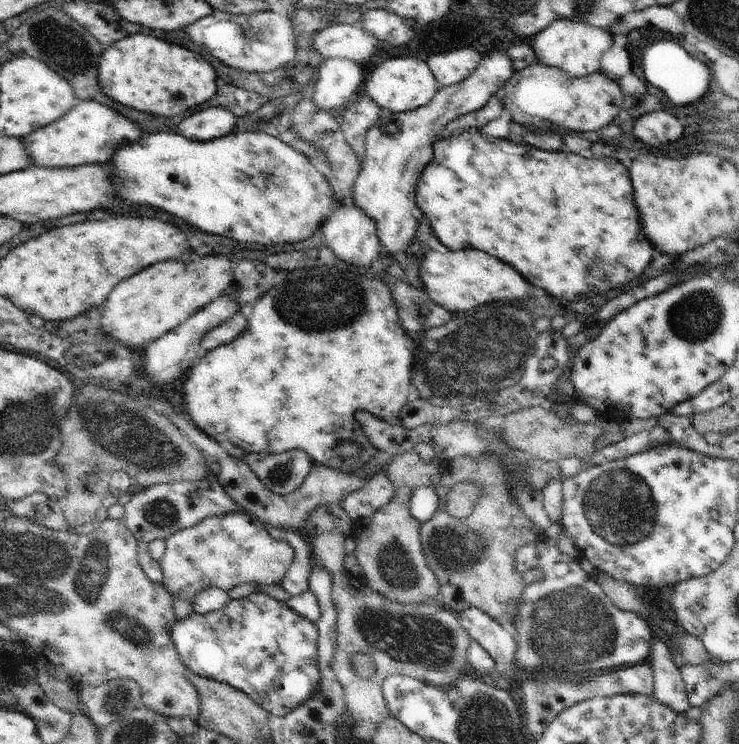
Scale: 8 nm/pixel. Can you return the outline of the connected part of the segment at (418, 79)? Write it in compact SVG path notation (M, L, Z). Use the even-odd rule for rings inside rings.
M390 58L380 66L376 66L372 74L367 76L361 94L372 98L376 104L385 109L386 113L403 113L424 106L442 87L432 74L427 61L418 58Z

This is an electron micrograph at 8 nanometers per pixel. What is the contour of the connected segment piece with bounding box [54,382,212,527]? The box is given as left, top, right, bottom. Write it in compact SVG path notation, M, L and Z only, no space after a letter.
M97 382L86 384L80 394L74 396L70 410L61 422L59 437L62 446L54 456L54 461L58 468L62 468L67 482L63 513L70 526L87 525L96 518L114 471L125 470L133 480L134 489L145 489L160 483L172 484L176 481L204 481L212 476L207 464L209 457L164 413L159 413L146 403L140 403L136 398L98 386Z

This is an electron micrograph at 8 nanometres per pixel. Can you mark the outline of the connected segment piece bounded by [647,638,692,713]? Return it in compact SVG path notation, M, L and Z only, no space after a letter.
M652 638L651 651L649 652L647 661L651 666L654 679L652 697L658 702L664 703L666 706L670 705L680 713L685 713L687 710L690 710L692 705L690 704L688 693L684 690L684 678L681 675L681 670L672 661L672 653L668 643Z

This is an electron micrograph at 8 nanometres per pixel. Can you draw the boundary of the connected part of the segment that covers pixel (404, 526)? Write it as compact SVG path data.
M412 487L396 489L392 500L373 514L354 538L357 547L353 555L362 567L367 586L388 600L403 605L434 603L440 588L439 580L426 564L419 533L421 522L409 509L415 490Z

